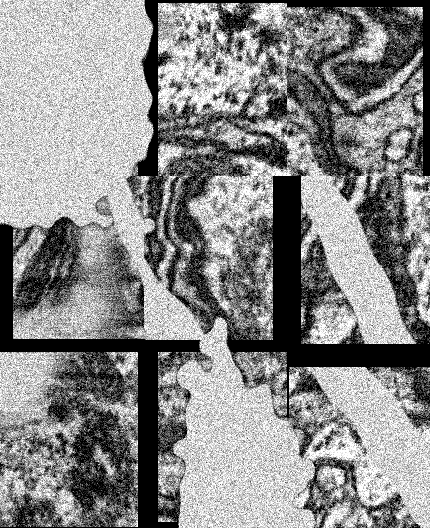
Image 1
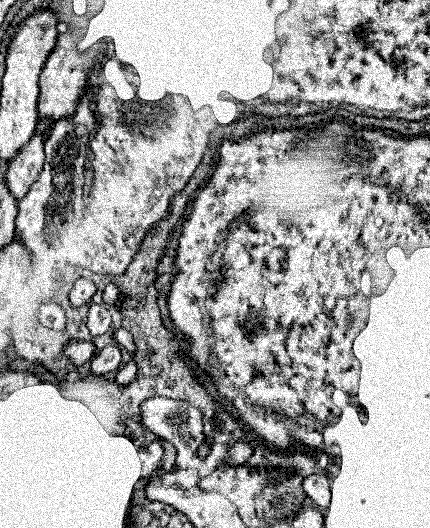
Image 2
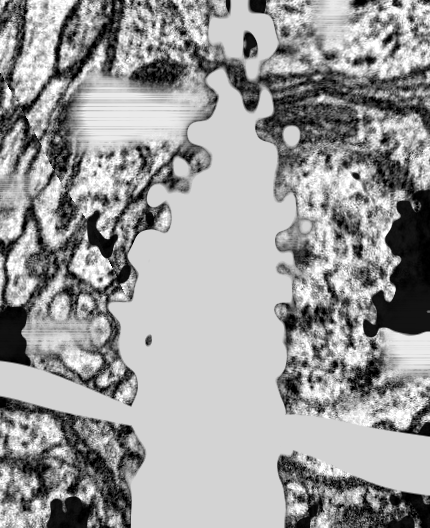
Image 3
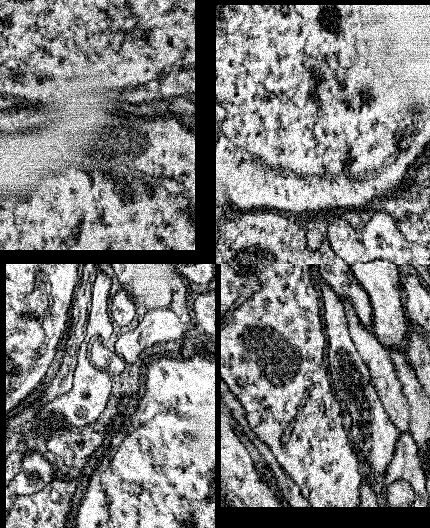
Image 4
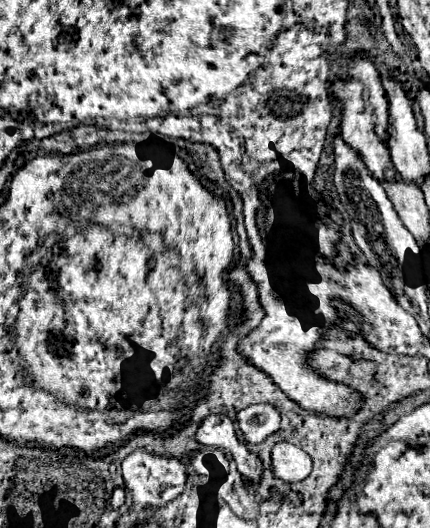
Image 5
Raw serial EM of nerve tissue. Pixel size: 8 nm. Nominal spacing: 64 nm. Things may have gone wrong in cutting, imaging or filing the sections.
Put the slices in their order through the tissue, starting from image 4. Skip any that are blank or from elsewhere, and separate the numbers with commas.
4, 3, 2, 5, 1

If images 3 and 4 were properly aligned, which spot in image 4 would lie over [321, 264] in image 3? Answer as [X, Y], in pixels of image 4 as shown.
[315, 26]

